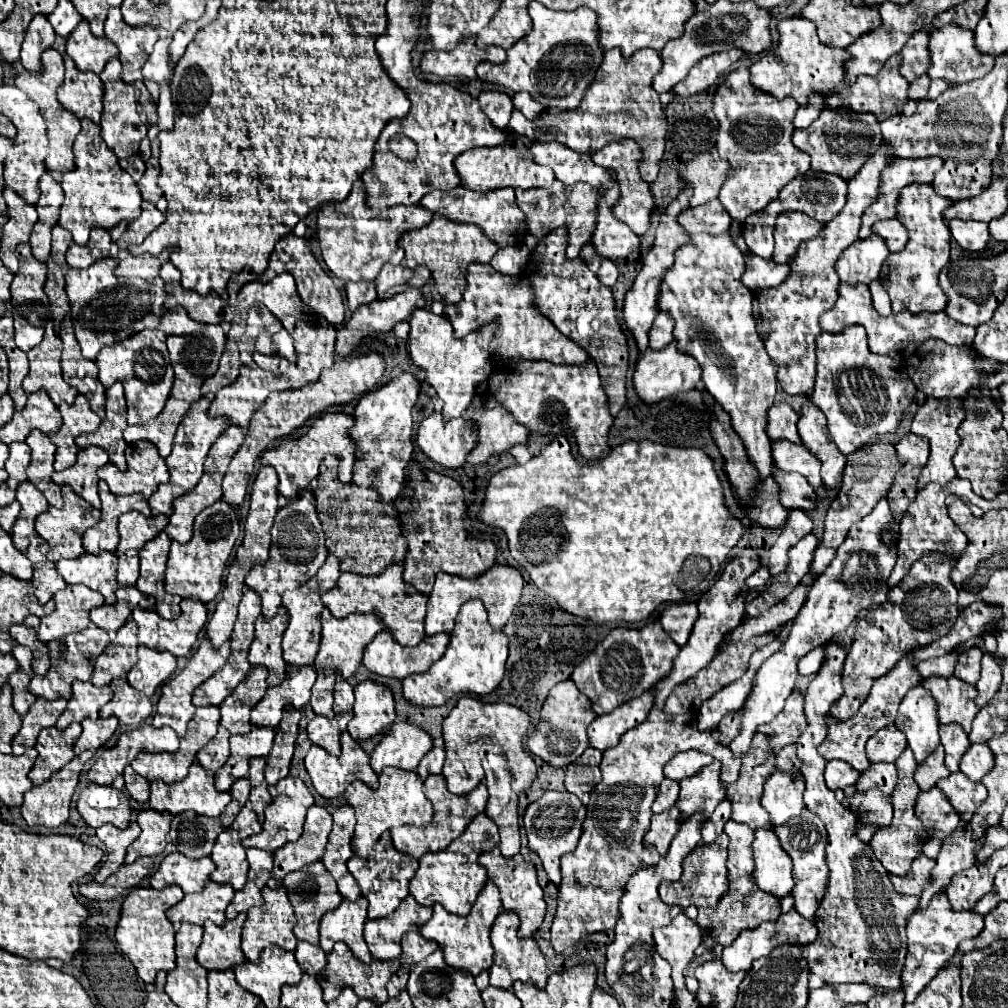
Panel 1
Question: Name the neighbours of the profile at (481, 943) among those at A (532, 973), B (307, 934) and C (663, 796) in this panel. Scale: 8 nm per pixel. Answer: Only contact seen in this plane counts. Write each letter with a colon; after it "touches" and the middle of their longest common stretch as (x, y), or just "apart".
A: touches (491, 941)
B: apart
C: apart

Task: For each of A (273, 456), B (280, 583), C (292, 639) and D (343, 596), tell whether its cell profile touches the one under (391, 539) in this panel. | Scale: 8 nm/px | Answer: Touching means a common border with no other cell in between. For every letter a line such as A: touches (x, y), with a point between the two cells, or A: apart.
A: touches (338, 469)
B: touches (319, 519)
C: touches (337, 558)
D: touches (371, 574)

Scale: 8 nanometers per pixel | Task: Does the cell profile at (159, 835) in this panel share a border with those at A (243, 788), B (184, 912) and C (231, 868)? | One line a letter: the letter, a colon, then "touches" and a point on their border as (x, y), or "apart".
A: touches (169, 829)
B: apart
C: apart

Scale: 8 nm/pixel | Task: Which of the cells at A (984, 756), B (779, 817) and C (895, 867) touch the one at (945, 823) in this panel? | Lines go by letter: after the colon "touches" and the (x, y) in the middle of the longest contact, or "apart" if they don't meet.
A: apart
B: apart
C: touches (919, 818)

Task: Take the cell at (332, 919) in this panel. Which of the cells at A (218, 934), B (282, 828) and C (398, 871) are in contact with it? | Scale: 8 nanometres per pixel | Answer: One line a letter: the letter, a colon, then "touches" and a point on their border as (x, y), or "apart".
A: apart
B: apart
C: touches (368, 904)

